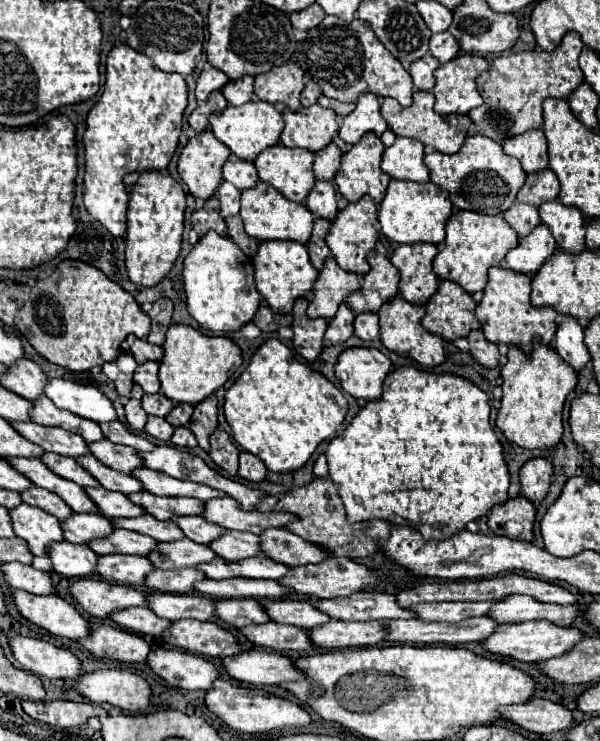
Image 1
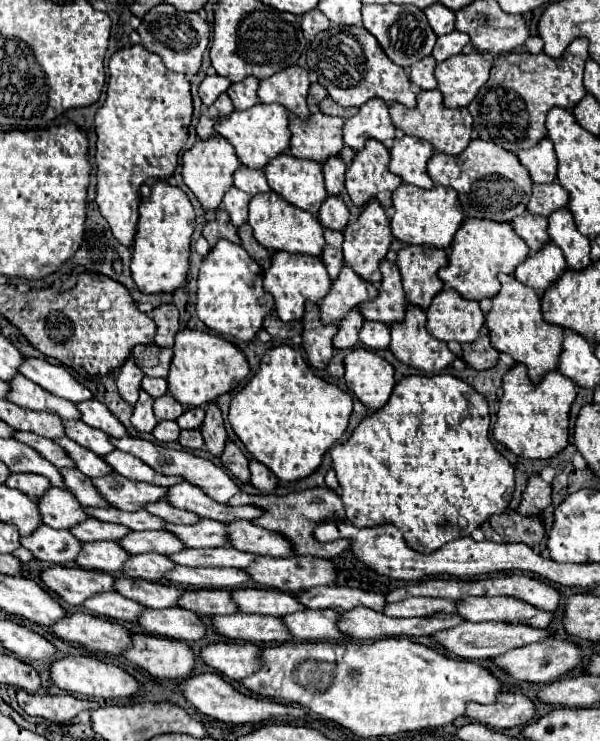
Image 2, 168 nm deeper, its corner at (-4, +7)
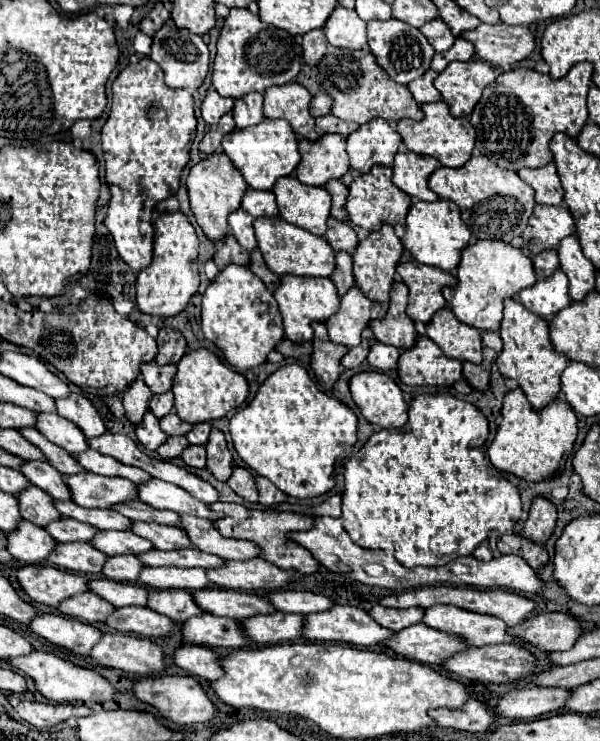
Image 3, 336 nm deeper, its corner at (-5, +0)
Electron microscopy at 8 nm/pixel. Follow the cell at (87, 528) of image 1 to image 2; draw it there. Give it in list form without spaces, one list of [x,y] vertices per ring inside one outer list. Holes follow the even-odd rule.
[[[57,487],[47,489],[47,493],[37,499],[37,505],[43,523],[53,529],[71,529],[87,519],[81,503],[69,491]]]

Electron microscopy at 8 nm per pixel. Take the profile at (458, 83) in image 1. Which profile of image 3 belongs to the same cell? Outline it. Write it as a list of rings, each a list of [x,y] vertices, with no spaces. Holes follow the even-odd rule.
[[[468,60],[468,62],[452,62],[448,64],[438,78],[434,80],[436,90],[442,94],[442,100],[450,106],[452,116],[468,116],[472,112],[472,108],[476,106],[476,102],[482,96],[482,90],[496,78],[496,72],[490,64],[486,64],[484,60]]]

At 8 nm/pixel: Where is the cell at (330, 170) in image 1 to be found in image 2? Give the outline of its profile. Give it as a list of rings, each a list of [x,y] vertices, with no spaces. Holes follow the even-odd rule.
[[[331,157],[323,163],[323,175],[325,175],[325,187],[329,195],[341,195],[343,183],[345,183],[345,163],[341,157]]]

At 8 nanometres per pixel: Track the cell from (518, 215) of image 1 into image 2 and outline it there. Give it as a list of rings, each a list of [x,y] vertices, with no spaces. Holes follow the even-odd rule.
[[[523,213],[513,219],[513,229],[529,245],[531,251],[539,251],[551,241],[547,233],[547,219],[541,215]]]

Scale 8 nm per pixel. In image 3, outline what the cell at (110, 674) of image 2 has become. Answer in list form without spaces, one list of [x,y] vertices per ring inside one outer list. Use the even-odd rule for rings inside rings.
[[[34,652],[30,656],[22,656],[18,660],[8,660],[12,666],[16,666],[26,676],[32,676],[36,682],[36,688],[42,696],[46,696],[52,702],[108,702],[114,698],[116,688],[110,680],[102,678],[96,670],[80,668],[68,660],[62,660],[50,652]]]

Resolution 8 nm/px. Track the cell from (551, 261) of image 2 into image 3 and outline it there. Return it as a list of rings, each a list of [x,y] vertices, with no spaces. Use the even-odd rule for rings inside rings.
[[[556,270],[548,278],[538,280],[534,286],[524,288],[518,298],[526,308],[530,308],[530,312],[542,316],[544,320],[552,320],[556,312],[570,304],[568,278],[562,270]]]

